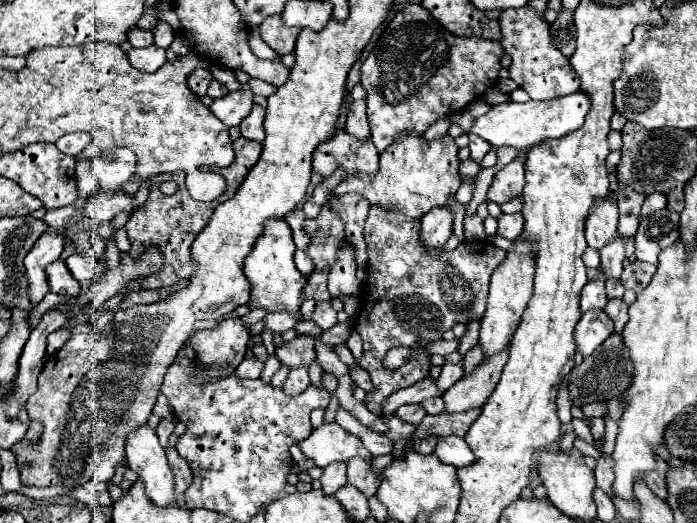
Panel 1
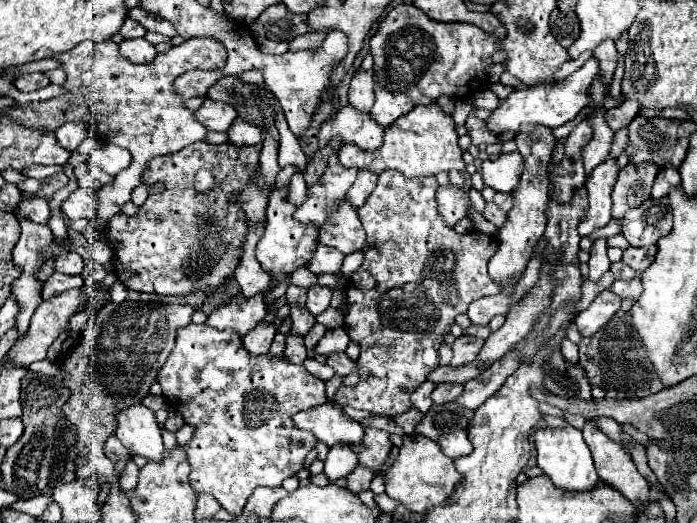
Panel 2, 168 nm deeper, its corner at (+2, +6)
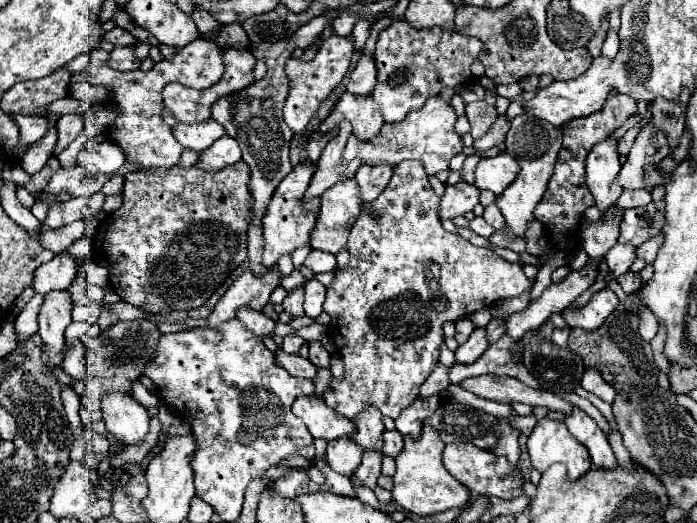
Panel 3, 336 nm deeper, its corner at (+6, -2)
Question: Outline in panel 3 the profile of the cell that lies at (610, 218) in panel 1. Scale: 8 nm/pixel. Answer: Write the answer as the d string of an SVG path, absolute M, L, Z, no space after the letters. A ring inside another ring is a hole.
M606 138L598 142L586 160L586 184L590 186L592 196L596 198L596 208L606 210L616 204L622 194L622 186L618 184L618 142L614 138Z

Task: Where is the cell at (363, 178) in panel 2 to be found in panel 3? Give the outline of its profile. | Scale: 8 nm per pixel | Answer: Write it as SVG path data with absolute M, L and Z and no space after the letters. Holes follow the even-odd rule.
M364 162L360 166L360 170L356 172L356 180L360 186L360 198L364 202L374 202L388 186L392 174L394 174L394 166L390 166L390 164L372 166L372 164Z

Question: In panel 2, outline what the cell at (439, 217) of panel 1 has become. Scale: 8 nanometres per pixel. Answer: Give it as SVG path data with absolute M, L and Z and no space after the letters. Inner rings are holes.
M452 184L440 186L436 190L436 202L438 202L438 212L448 228L452 228L458 220L462 220L470 206L468 196L462 190L454 188Z

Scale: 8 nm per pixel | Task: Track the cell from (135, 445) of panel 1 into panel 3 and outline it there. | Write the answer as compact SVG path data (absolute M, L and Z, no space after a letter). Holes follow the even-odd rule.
M106 392L100 406L106 430L112 432L118 442L138 444L144 440L148 434L150 416L132 394Z

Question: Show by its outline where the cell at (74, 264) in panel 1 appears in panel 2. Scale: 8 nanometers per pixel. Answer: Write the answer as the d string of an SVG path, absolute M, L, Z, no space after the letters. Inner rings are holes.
M68 252L68 254L62 254L56 260L54 270L56 272L62 272L62 274L80 274L84 270L84 260L76 252Z

